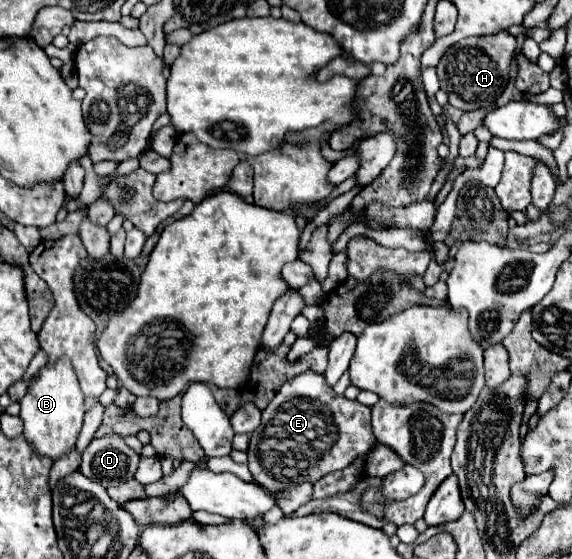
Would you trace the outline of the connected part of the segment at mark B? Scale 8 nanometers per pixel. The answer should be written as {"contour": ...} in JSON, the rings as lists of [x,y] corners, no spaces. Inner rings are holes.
{"contour":[[[61,358],[57,360],[55,366],[41,368],[37,380],[27,390],[27,394],[19,404],[21,404],[21,420],[25,422],[23,436],[37,456],[47,456],[57,460],[67,456],[75,448],[75,442],[83,428],[85,406],[77,376],[73,368],[67,364],[67,360]]]}

